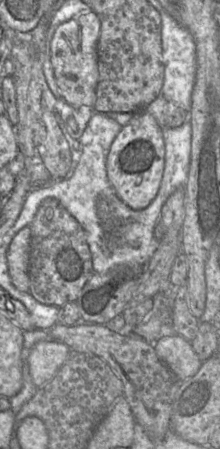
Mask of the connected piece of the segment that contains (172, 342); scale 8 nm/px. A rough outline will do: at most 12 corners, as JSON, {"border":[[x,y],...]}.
{"border":[[177,334],[153,347],[182,382],[203,363],[192,344]]}

